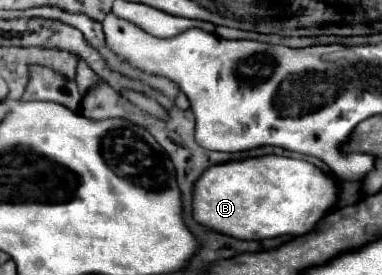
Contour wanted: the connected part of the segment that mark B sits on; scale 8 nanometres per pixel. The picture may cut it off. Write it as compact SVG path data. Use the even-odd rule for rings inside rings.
M277 155L211 165L193 185L193 219L217 233L245 241L305 235L337 201L333 183L313 163Z

